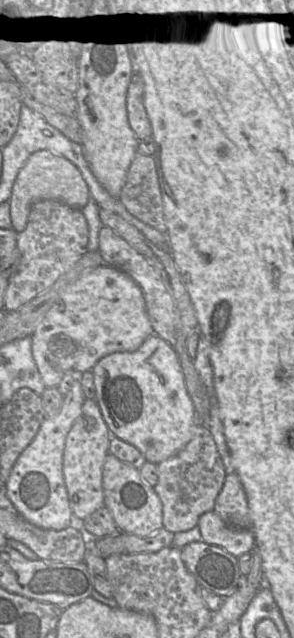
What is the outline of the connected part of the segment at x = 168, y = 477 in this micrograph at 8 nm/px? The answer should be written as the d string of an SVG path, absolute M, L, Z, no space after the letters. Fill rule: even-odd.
M196 412L196 426L194 428L194 434L193 434L191 440L177 454L175 454L174 456L170 457L169 459L165 460L165 461L158 463L157 470L158 470L158 482L154 486L154 490L158 494L159 498L161 499L162 505L163 505L163 528L164 529L169 530L172 533L188 531L188 530L198 526L199 519L204 513L214 510L216 498L219 495L219 493L224 485L227 474L225 471L223 460L218 452L217 445L215 443L215 440L214 440L210 430L202 424L200 424L200 425L197 424L197 412Z

